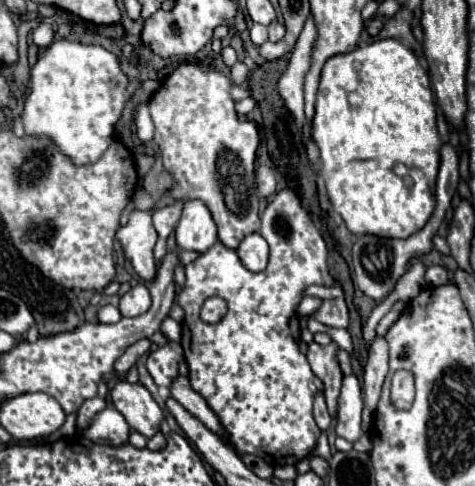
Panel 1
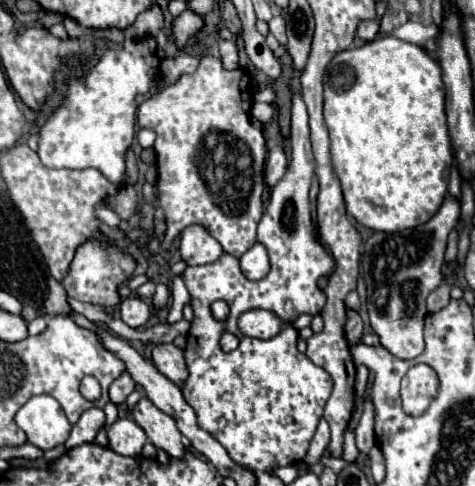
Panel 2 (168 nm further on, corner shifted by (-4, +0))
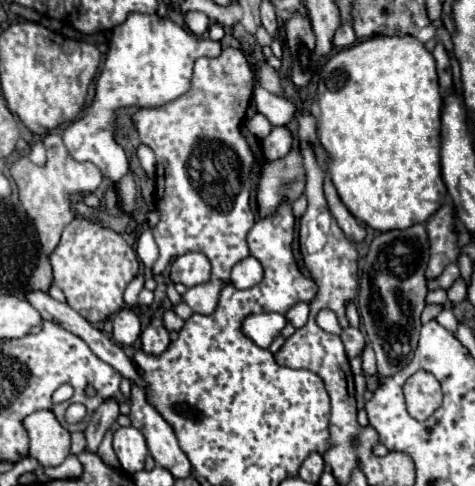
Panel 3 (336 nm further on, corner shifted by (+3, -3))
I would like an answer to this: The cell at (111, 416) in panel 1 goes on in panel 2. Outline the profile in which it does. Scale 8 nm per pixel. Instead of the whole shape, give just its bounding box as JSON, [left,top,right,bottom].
[107,417,147,457]

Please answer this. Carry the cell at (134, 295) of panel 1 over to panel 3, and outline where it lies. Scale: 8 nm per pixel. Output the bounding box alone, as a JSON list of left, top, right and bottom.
[114,308,140,344]

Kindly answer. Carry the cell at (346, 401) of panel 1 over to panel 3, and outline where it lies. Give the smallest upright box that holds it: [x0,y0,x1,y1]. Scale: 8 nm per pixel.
[362,346,376,376]

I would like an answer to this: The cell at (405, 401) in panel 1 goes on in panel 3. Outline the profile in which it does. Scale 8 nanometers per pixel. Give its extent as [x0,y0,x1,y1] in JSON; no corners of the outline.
[402,370,442,420]

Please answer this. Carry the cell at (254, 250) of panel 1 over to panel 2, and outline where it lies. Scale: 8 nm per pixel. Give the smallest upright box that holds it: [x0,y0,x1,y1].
[239,243,269,279]

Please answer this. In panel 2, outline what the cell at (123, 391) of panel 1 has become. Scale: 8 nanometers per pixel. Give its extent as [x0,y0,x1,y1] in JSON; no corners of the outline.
[133,397,187,457]

